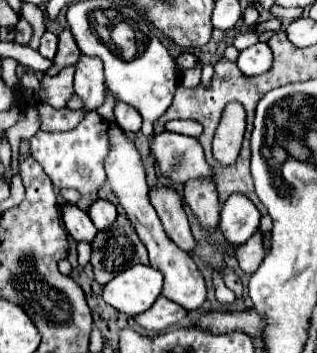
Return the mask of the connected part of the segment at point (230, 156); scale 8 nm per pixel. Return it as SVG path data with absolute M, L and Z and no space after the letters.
M227 104L213 138L213 158L229 166L237 160L245 132L245 110L239 104Z

